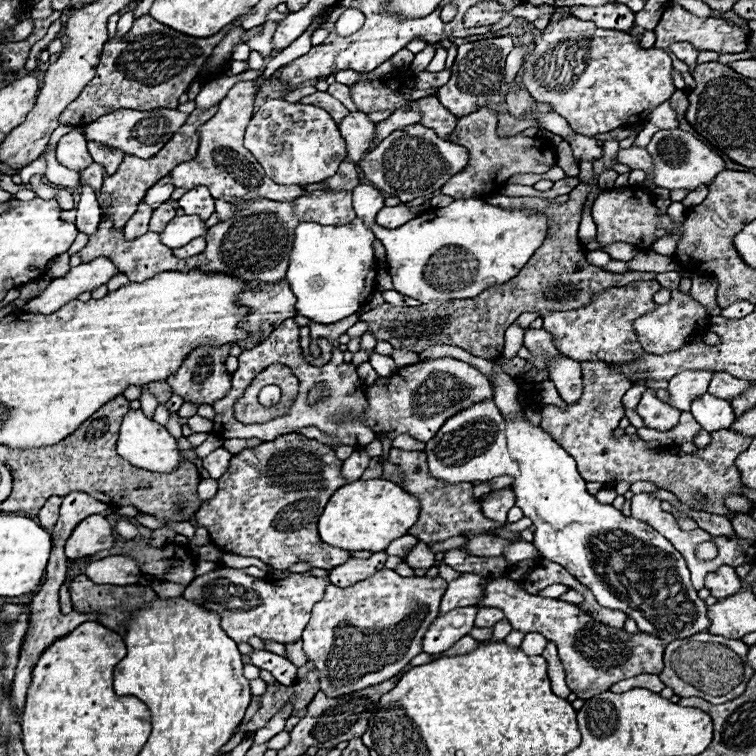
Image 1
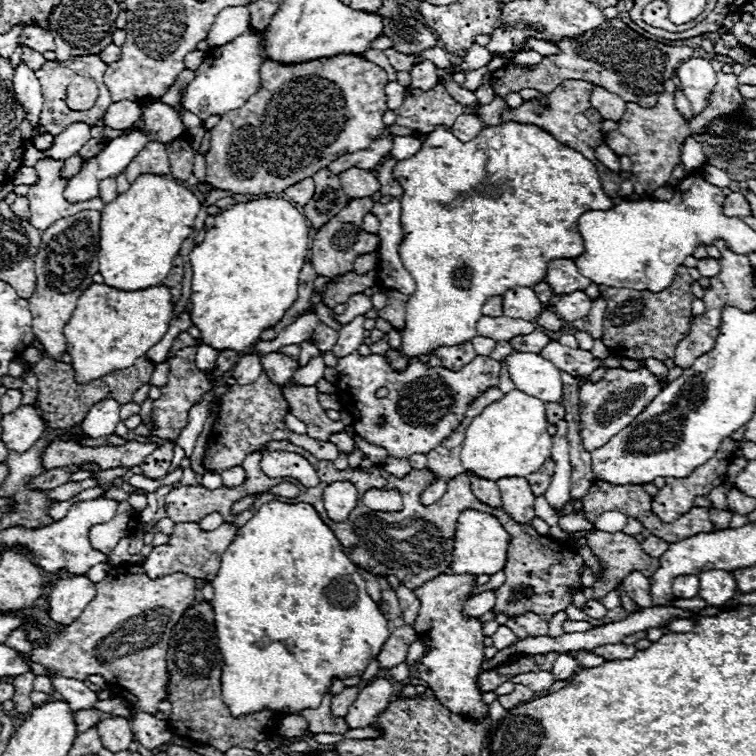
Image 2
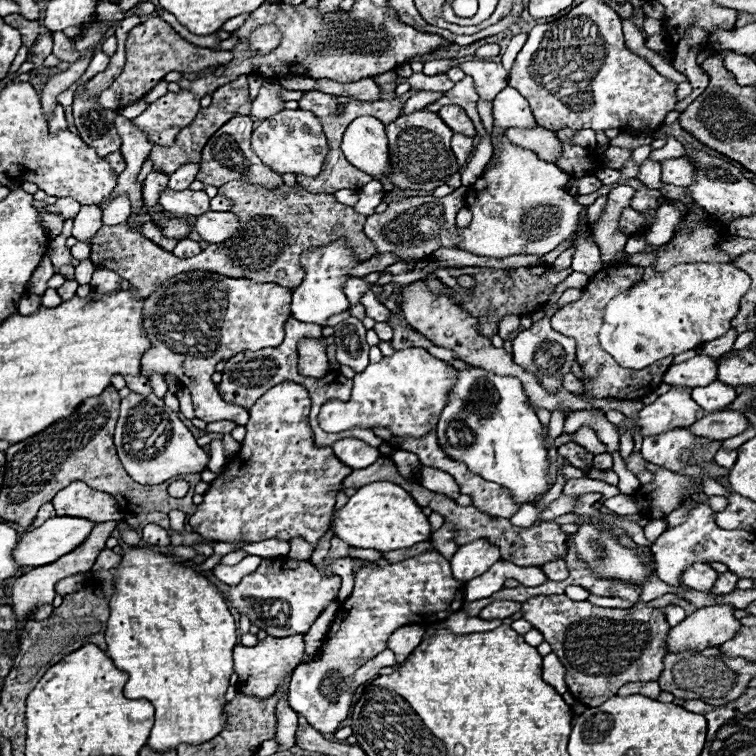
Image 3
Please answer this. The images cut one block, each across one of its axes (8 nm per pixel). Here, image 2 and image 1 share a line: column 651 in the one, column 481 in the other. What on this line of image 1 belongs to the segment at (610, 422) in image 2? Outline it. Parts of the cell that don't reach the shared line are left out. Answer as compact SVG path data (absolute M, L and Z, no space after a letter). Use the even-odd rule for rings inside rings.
M450 356L424 360L406 368L400 368L388 378L386 386L368 386L368 412L364 412L364 422L376 432L388 438L398 434L410 434L416 440L428 442L440 426L454 414L492 398L490 380L466 362L454 360Z

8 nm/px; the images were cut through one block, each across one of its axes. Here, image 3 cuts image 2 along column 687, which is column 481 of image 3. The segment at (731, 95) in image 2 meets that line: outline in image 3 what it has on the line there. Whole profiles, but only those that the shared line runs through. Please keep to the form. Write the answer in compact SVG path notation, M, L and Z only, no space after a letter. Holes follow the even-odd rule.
M464 76L460 82L454 84L452 90L444 92L442 98L438 98L436 102L432 102L432 104L428 104L428 106L424 106L424 108L430 110L430 112L438 112L438 110L440 110L442 106L446 106L446 104L458 104L458 106L462 106L462 108L468 112L468 116L472 118L474 126L480 128L480 126L482 126L482 120L480 120L480 116L478 116L476 102L478 102L478 94L476 94L476 88L474 88L474 84L472 84L472 78L470 78L470 76Z

